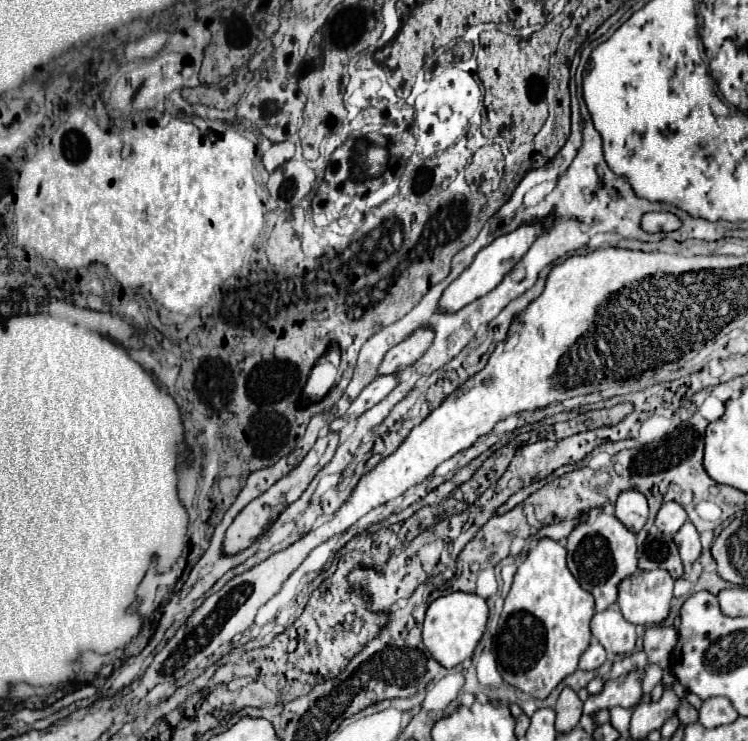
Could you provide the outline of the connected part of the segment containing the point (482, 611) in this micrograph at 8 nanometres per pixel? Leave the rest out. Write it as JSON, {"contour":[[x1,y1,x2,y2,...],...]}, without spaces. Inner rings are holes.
{"contour":[[453,592,445,598,437,598,437,602,429,606,423,622,423,644,441,666,453,668,473,656,485,632,485,624,487,624,487,602,483,598,477,598,477,594]]}

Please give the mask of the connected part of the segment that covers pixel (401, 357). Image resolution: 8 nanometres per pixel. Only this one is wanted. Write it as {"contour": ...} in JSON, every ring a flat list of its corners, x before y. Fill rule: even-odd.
{"contour":[[417,330,417,334,409,336,405,342,401,342,401,346,395,346,393,350,389,350,389,354,385,354,381,366,377,368,377,374,387,376,405,372,413,362,417,362,417,358,421,358,421,354,429,348,431,340,431,330]]}

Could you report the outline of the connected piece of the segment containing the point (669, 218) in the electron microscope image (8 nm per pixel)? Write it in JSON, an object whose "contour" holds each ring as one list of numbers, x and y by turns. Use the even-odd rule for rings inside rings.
{"contour":[[649,212,641,218,645,232,673,232,681,226,681,220,671,212]]}

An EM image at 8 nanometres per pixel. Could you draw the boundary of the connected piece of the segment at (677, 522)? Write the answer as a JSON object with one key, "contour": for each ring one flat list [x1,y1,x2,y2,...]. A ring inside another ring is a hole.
{"contour":[[665,502,665,506,661,506,655,518,655,526,663,534,675,534,685,522,687,522,687,512,677,502]]}

